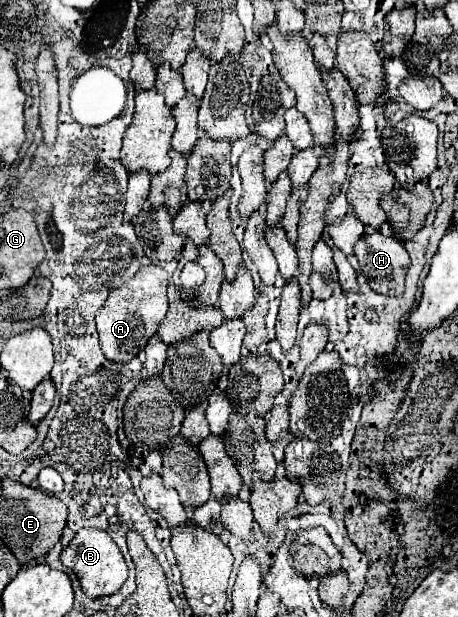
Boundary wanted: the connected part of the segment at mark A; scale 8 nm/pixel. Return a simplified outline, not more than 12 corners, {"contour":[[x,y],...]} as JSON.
{"contour":[[145,265],[109,293],[95,323],[127,363],[167,313],[167,271]]}

